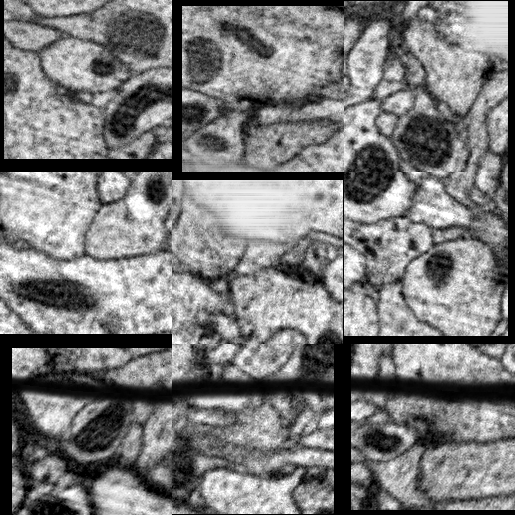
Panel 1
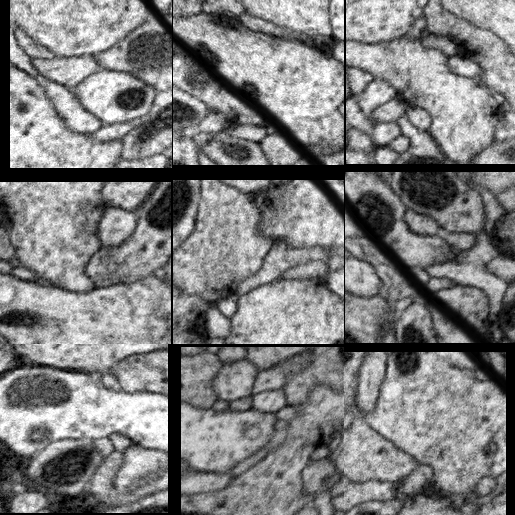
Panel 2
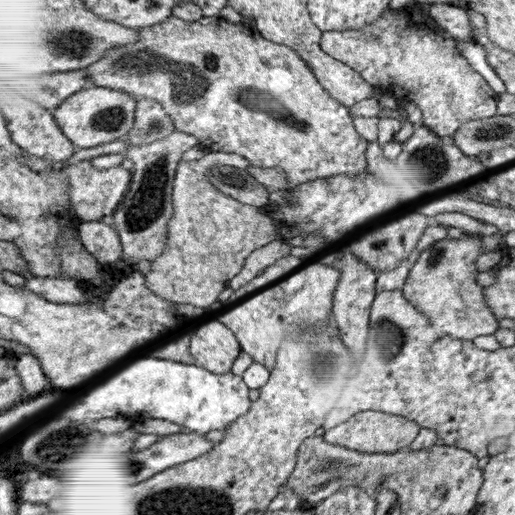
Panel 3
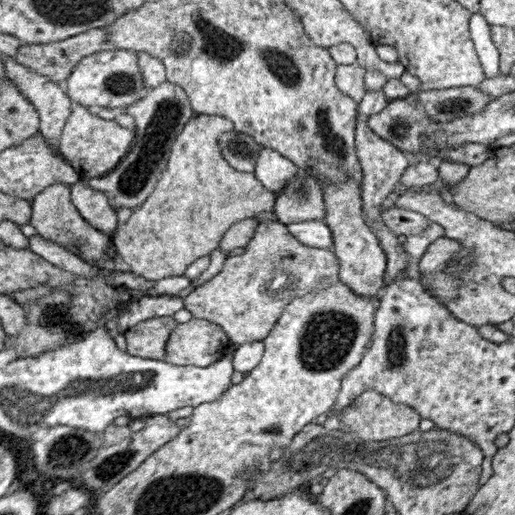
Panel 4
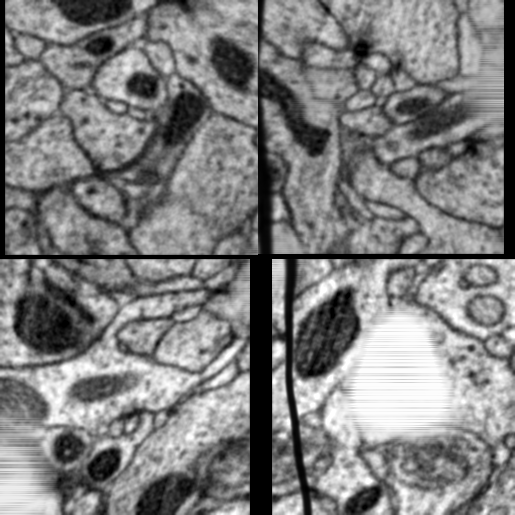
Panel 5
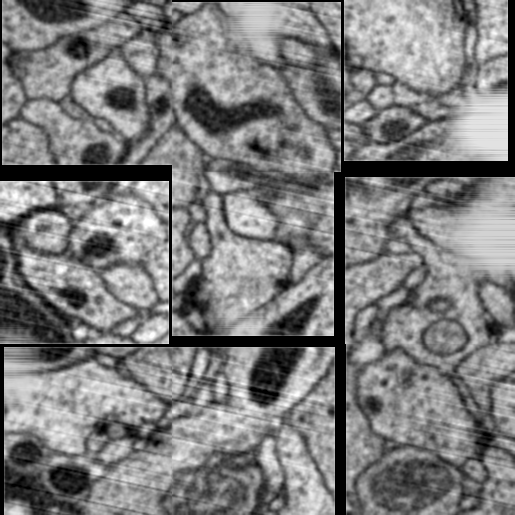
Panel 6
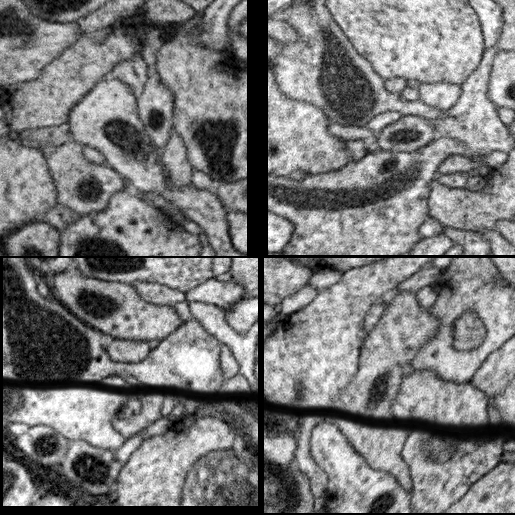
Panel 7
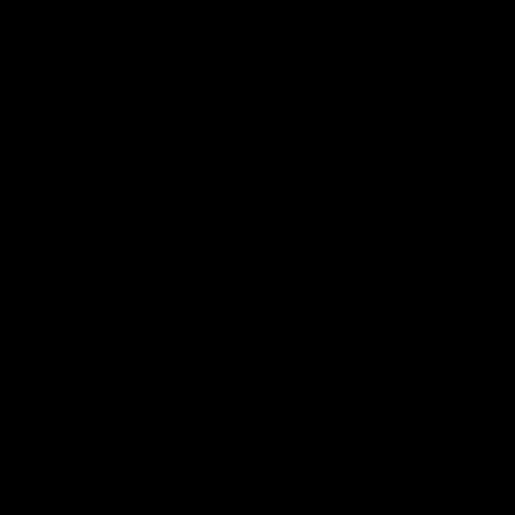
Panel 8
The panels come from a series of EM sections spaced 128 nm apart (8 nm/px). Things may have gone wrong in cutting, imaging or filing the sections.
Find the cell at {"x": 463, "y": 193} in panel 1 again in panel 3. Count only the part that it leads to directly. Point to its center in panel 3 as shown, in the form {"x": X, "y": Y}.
{"x": 510, "y": 104}

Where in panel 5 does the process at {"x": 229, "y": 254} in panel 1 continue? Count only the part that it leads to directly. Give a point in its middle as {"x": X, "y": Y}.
{"x": 225, "y": 179}

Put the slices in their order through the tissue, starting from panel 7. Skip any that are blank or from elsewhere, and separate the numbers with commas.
7, 6, 5, 4, 3, 2, 1

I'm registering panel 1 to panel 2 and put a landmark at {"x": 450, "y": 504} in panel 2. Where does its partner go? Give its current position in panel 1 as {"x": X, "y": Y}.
{"x": 472, "y": 417}

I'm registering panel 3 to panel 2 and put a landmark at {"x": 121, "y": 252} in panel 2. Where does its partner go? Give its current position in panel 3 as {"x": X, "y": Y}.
{"x": 118, "y": 257}

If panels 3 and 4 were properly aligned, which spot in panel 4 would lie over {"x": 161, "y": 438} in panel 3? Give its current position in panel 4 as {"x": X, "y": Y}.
{"x": 153, "y": 427}

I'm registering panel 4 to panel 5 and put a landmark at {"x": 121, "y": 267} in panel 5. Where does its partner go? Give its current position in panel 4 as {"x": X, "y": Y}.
{"x": 118, "y": 270}

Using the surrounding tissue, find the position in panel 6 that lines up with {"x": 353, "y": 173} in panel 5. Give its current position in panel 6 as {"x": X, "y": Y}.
{"x": 362, "y": 209}

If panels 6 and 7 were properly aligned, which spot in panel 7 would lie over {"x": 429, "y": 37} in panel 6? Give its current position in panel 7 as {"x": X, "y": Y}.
{"x": 448, "y": 44}

